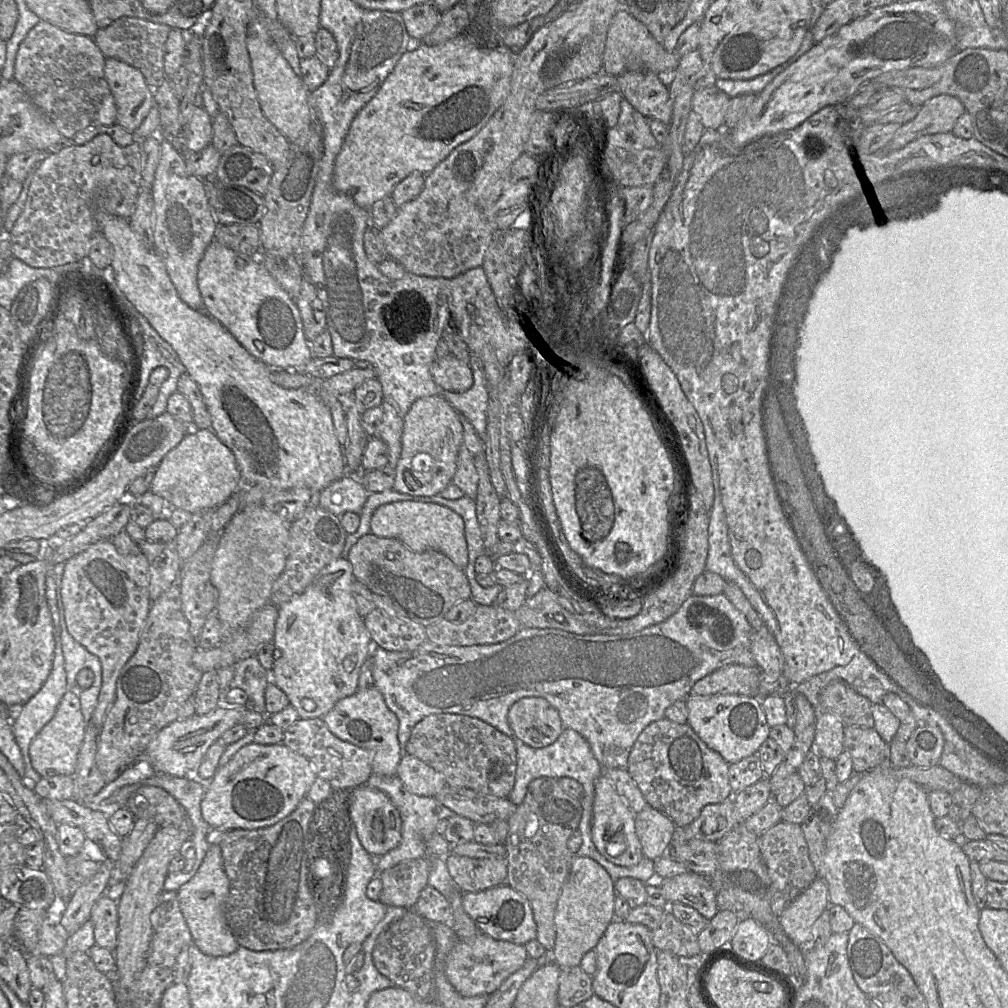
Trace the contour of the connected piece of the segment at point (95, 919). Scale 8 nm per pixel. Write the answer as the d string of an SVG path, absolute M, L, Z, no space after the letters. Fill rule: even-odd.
M103 894L92 909L90 921L94 928L95 945L114 952L118 942L117 898Z

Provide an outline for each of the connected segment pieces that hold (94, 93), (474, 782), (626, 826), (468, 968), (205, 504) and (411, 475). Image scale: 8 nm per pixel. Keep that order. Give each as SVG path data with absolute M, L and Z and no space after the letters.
M41 20L29 31L19 46L13 80L22 86L31 101L63 137L72 140L79 131L116 124L117 107L105 78L105 59L94 37L72 34Z
M451 713L430 714L414 726L406 753L441 772L452 787L468 788L494 798L508 798L515 784L515 739L478 718Z
M604 772L595 782L591 832L592 841L596 849L615 865L635 866L644 857L642 846L635 830L635 813L617 793L613 783Z
M478 931L473 938L458 939L446 958L446 976L453 988L464 997L490 995L529 958L524 945L496 940Z
M193 427L155 468L150 490L161 496L169 507L191 513L213 510L227 501L242 486L241 473L233 452L212 429Z
M442 395L416 400L404 419L402 450L395 467L393 490L412 496L439 495L456 472L462 442L463 426L459 412Z

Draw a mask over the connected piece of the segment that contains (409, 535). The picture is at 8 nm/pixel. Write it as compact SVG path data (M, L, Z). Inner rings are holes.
M396 501L375 509L370 520L370 533L401 541L413 552L439 551L457 567L464 569L468 563L464 521L451 509L435 504L412 501Z

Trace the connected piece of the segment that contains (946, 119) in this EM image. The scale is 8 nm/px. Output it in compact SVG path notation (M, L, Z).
M952 95L934 96L918 108L913 119L901 124L884 151L902 148L923 135L950 132L965 111L963 103Z

